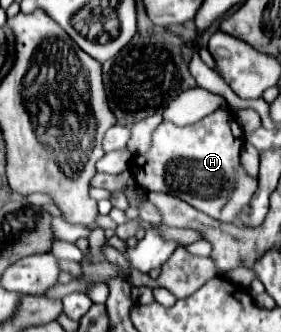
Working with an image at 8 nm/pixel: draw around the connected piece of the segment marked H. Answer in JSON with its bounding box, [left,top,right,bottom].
[129,109,257,221]

